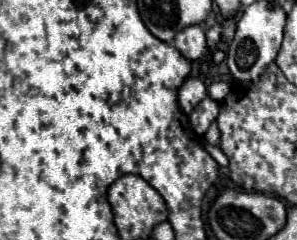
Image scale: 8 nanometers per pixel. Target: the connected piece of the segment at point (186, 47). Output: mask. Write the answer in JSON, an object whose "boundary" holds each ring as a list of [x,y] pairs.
{"boundary":[[[199,24],[187,26],[181,32],[175,34],[173,46],[189,60],[199,60],[205,50],[207,50],[207,42],[205,42],[205,30]]]}

